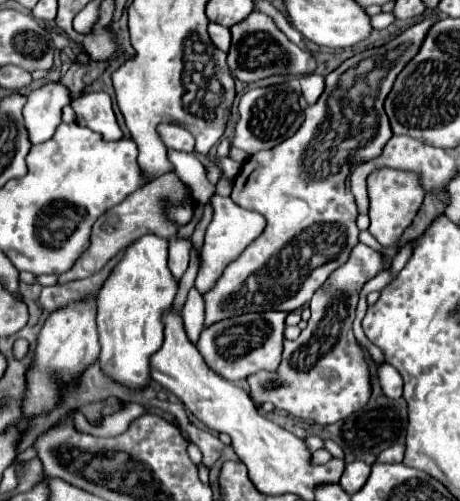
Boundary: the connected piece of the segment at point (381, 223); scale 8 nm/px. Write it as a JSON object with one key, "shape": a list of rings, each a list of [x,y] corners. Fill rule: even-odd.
{"shape":[[[380,168],[367,177],[367,191],[369,191],[369,233],[383,245],[383,247],[397,247],[401,233],[411,225],[415,213],[419,211],[425,189],[421,185],[418,174],[392,168]]]}

